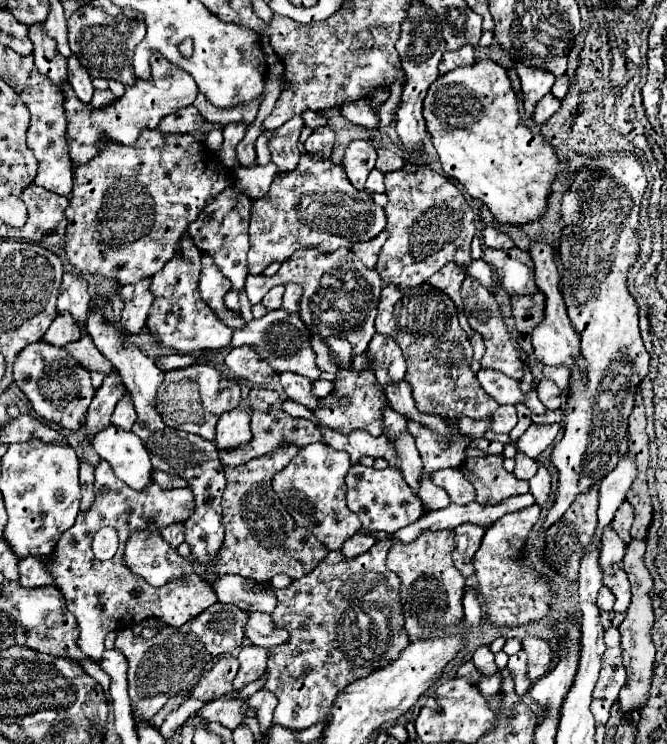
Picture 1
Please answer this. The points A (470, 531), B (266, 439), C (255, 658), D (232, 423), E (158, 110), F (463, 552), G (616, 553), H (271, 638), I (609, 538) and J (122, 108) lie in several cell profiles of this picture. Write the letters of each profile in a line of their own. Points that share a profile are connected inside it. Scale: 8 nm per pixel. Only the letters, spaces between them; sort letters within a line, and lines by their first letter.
A F
B
C
D
E J
G I
H

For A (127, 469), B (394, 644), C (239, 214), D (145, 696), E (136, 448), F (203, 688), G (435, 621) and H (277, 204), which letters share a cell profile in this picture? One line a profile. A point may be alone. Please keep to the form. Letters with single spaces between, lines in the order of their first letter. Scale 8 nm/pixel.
A E
B
C
D
F
G
H

